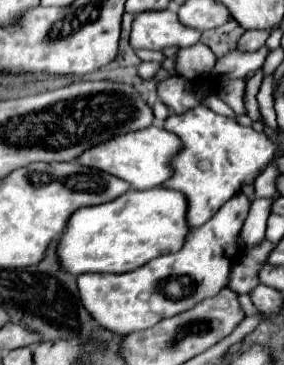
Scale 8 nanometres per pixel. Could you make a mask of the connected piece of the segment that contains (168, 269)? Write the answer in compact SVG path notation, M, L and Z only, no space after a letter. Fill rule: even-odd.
M239 193L209 223L193 229L177 253L157 257L129 273L83 273L77 277L79 295L95 321L113 333L133 333L157 325L161 319L193 309L207 297L217 295L229 285L233 261L241 255L239 233L249 213L249 199Z

